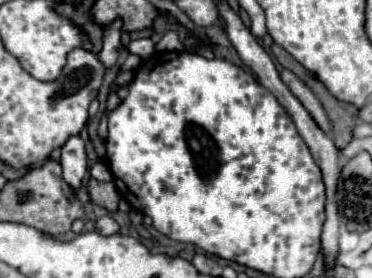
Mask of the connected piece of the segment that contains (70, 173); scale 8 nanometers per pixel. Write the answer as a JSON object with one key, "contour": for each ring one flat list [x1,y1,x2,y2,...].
{"contour":[[71,137,63,149,61,149,61,167,63,167,63,179,69,183,73,191,79,191,81,181,87,173,87,155,85,155,85,143,83,139]]}

